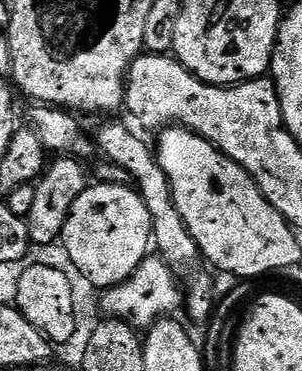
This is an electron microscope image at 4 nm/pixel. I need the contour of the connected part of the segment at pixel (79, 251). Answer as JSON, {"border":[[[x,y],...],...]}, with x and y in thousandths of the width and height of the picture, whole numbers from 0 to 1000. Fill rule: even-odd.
{"border":[[[315,491],[311,504],[288,501],[252,531],[232,558],[219,604],[205,609],[202,663],[219,663],[219,687],[232,709],[311,774],[361,779],[434,752],[457,717],[490,695],[503,677],[503,636],[517,623],[513,593],[497,588],[483,547],[440,501],[401,504],[381,493]]]}

